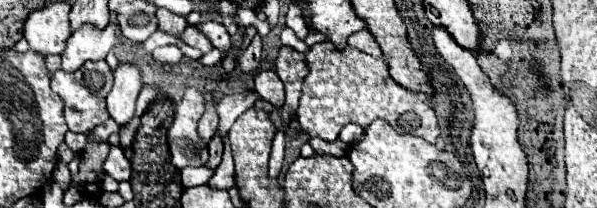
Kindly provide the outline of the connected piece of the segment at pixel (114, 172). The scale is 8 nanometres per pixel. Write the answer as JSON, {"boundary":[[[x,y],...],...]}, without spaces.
{"boundary":[[[110,147],[110,153],[104,161],[104,173],[114,177],[116,181],[128,181],[130,171],[130,161],[124,157],[124,151],[120,147]]]}

